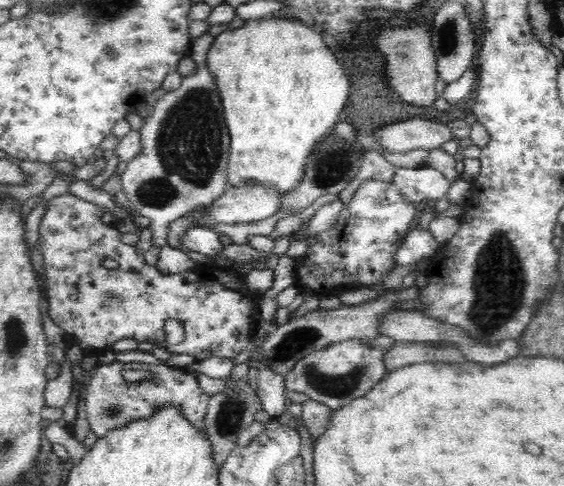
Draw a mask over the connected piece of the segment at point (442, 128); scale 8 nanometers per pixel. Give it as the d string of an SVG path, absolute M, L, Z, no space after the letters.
M419 117L381 127L373 135L382 148L391 153L405 153L411 149L431 150L456 139L447 124Z

